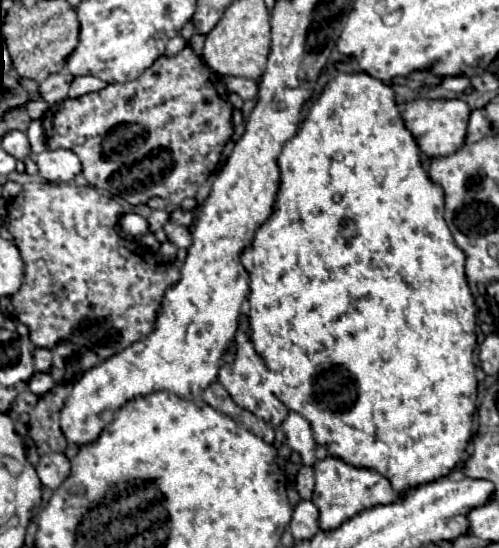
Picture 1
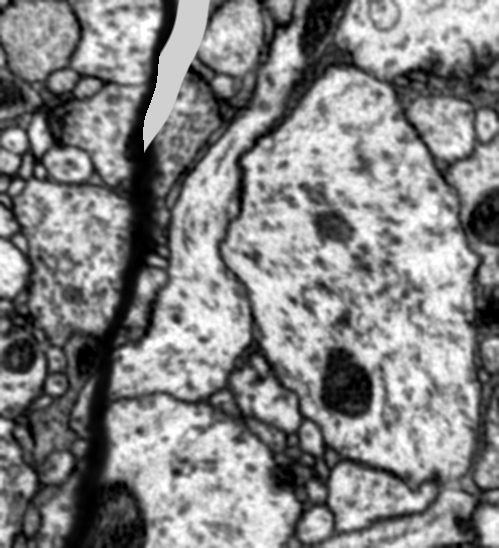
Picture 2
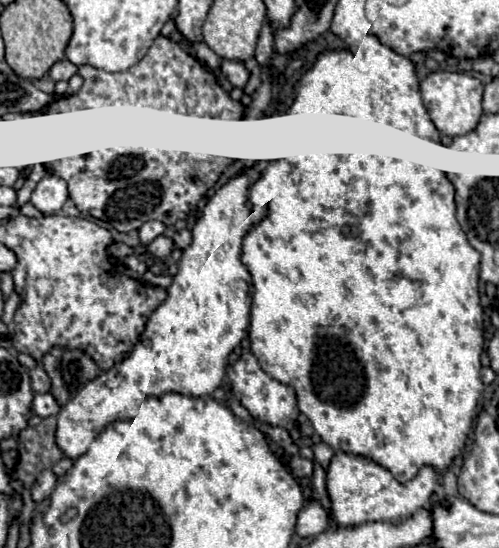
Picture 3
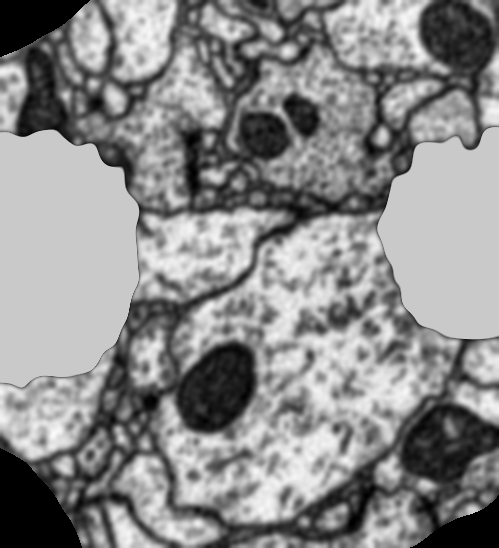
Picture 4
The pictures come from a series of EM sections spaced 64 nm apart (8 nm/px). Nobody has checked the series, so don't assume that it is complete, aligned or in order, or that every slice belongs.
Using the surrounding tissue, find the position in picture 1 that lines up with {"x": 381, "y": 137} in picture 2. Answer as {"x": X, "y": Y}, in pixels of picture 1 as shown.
{"x": 385, "y": 136}

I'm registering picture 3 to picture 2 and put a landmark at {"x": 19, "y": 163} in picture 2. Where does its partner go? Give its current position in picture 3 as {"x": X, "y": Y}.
{"x": 8, "y": 197}

